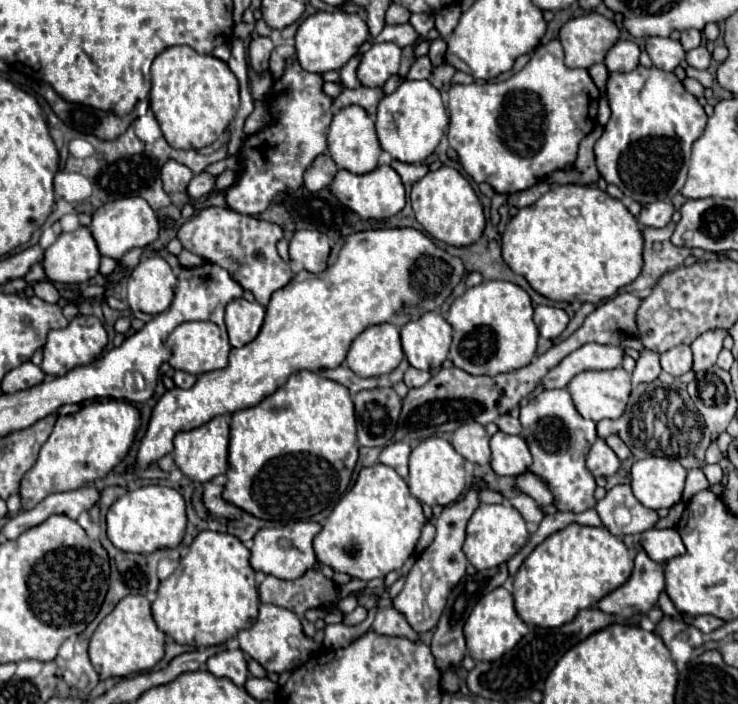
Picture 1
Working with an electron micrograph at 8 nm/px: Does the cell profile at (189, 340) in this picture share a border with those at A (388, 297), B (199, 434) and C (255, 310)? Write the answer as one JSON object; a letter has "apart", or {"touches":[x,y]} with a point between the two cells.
{"A":{"touches":[218,368]},"B":"apart","C":{"touches":[227,339]}}

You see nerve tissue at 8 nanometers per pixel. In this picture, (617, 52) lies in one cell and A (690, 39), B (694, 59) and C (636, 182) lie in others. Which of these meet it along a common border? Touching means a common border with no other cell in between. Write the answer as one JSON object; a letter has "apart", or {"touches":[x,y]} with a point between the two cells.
{"A":"apart","B":"apart","C":{"touches":[623,71]}}

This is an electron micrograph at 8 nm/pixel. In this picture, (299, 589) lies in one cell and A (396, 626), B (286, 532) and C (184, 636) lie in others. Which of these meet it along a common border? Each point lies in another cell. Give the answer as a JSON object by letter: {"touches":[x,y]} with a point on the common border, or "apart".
{"A":"apart","B":{"touches":[290,579]},"C":{"touches":[258,593]}}

